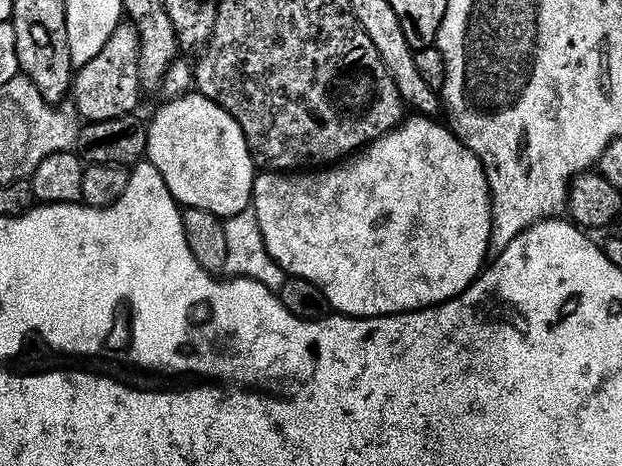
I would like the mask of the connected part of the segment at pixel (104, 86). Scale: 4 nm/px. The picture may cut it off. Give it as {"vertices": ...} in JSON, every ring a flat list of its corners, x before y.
{"vertices":[[123,24,116,28,112,40,104,44,104,52,92,60,92,64,81,67,75,73,72,87,73,109,87,123,107,122,124,118,135,113,138,106,138,97,144,94,140,84,140,64,138,53,140,52,140,40,136,28,129,24]]}

